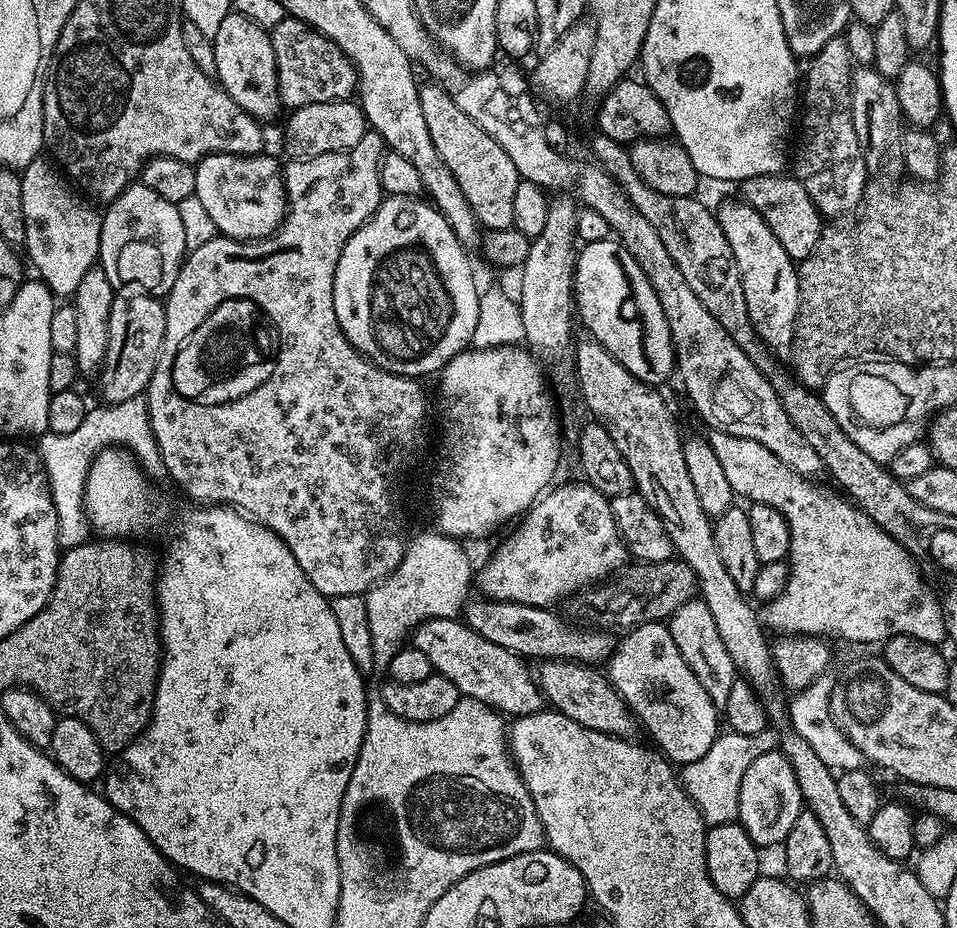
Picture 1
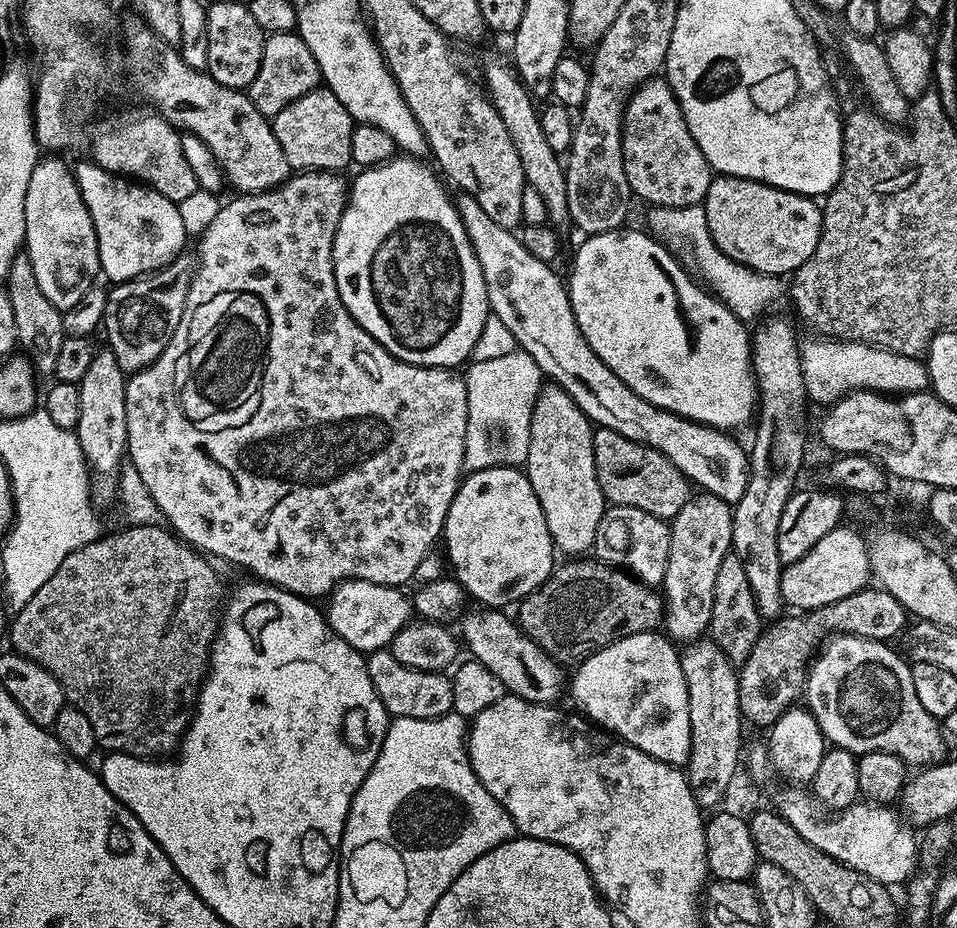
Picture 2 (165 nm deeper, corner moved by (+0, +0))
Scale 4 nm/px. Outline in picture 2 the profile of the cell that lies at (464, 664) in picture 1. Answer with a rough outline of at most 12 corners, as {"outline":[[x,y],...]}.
{"outline":[[344,580],[328,625],[359,652],[388,648],[414,616],[400,588]]}

